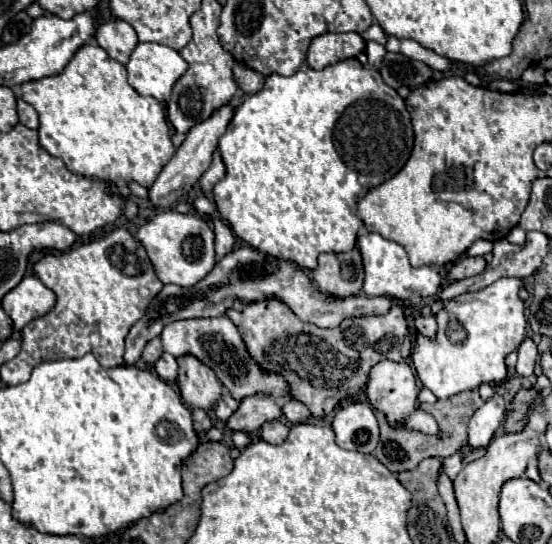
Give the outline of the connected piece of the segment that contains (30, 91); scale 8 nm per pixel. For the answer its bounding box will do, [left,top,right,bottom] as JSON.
[22,44,176,200]

